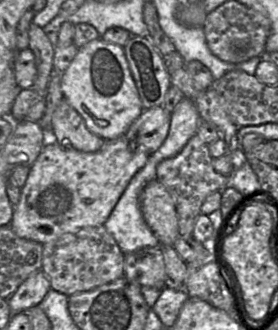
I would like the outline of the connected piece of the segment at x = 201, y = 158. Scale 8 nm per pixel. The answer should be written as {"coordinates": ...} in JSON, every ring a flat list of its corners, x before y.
{"coordinates":[[195,134,174,157,158,164,156,175,171,195,178,215,179,236,193,236,195,222,201,214,201,206,205,199,215,191,223,191,230,186,230,177,217,173,212,165,213,157,209,147]]}

